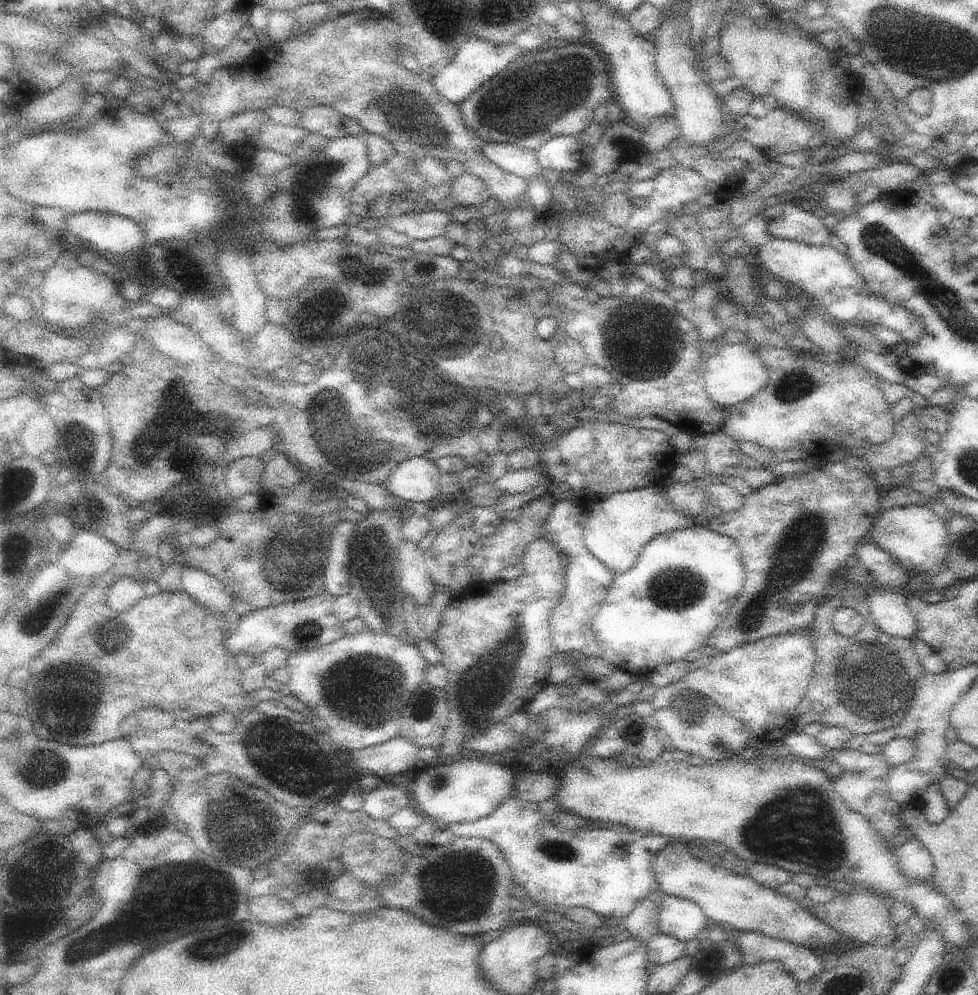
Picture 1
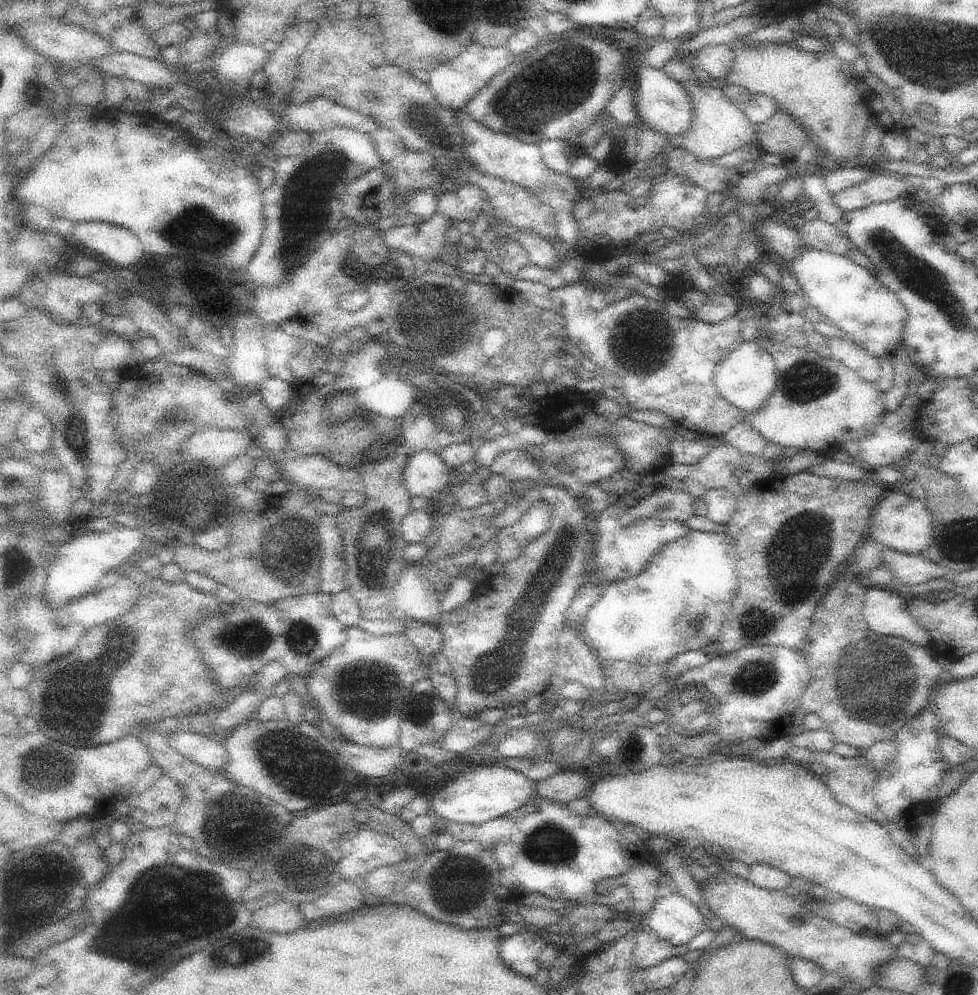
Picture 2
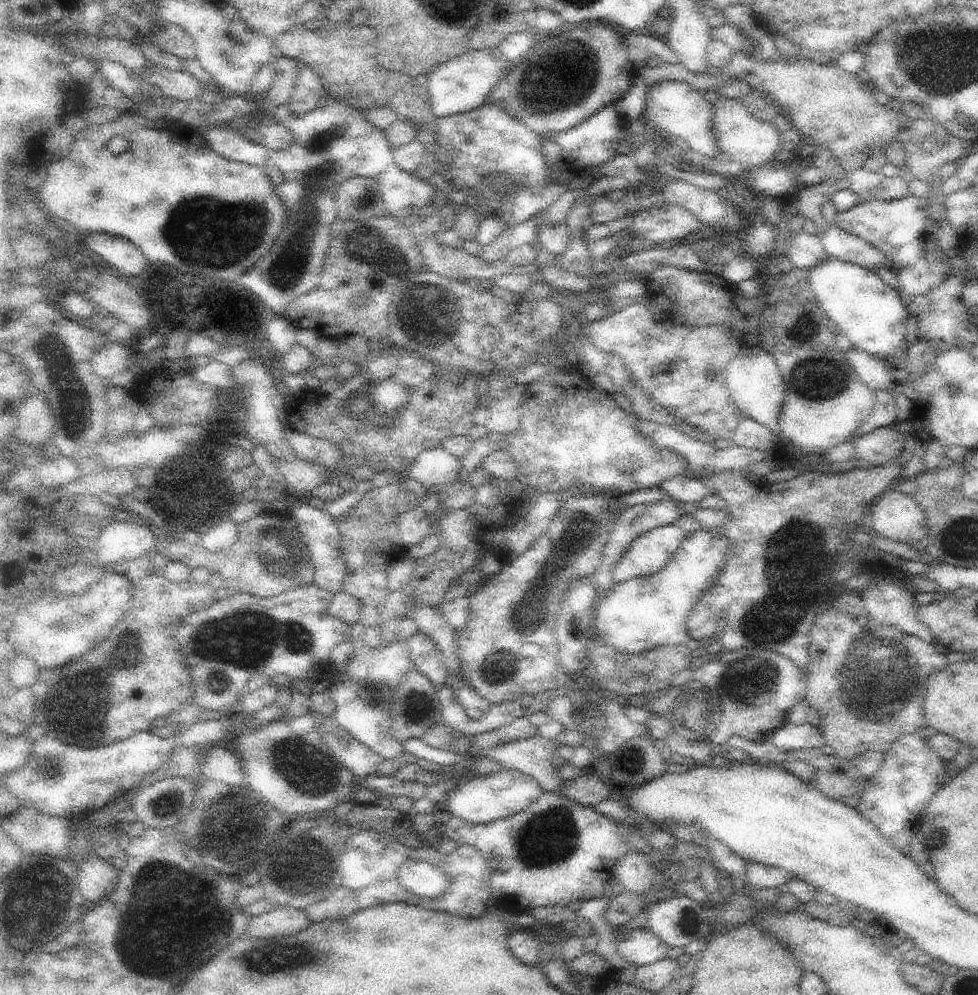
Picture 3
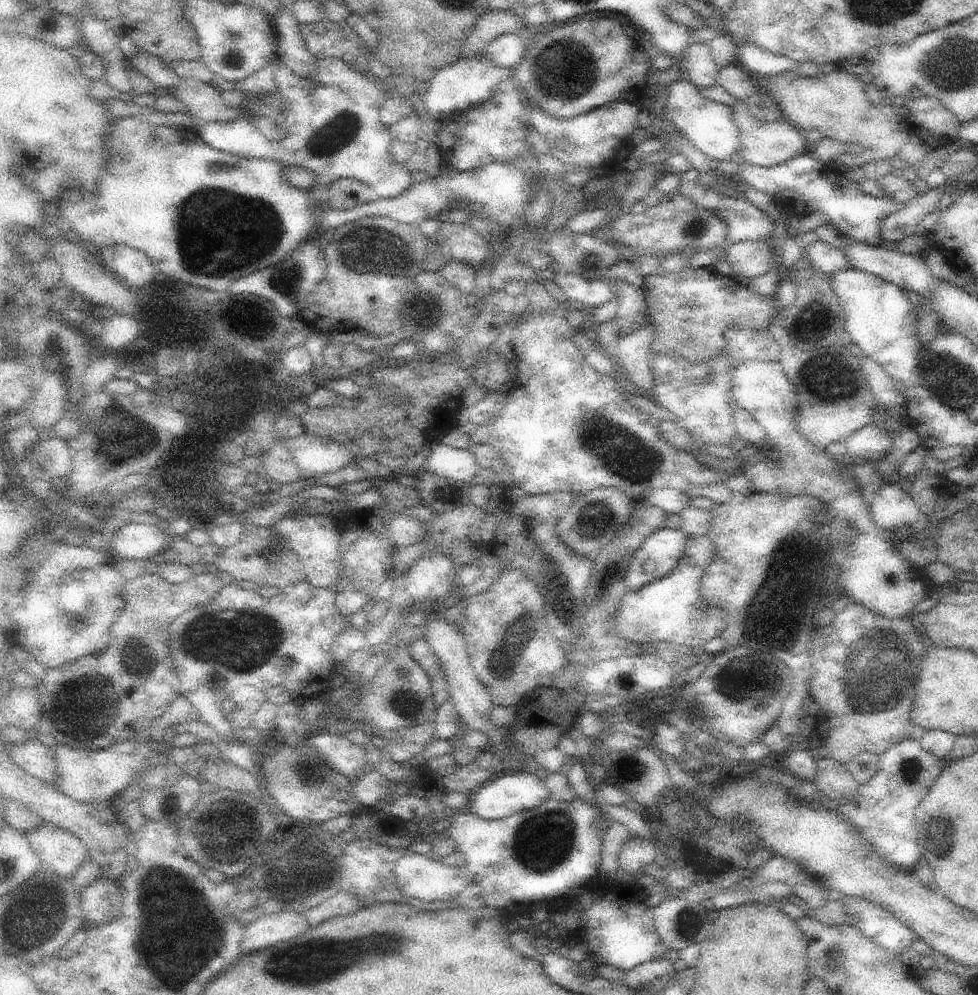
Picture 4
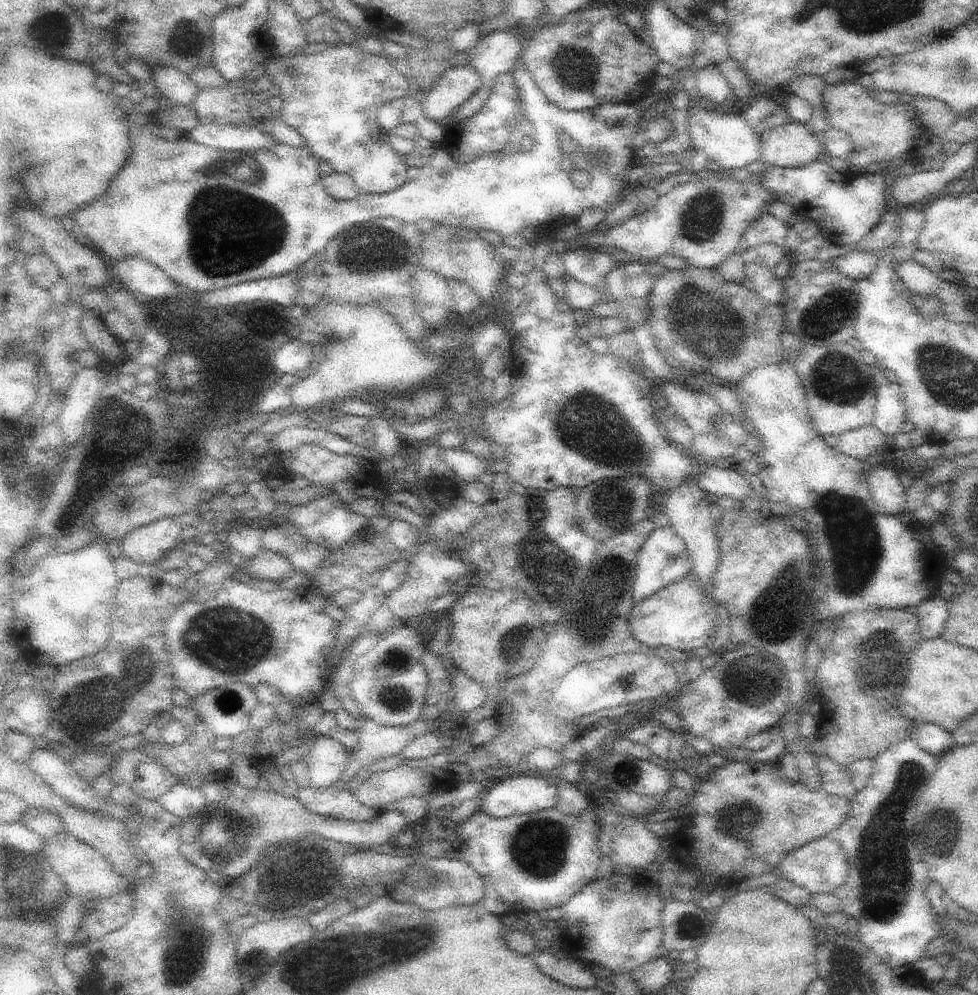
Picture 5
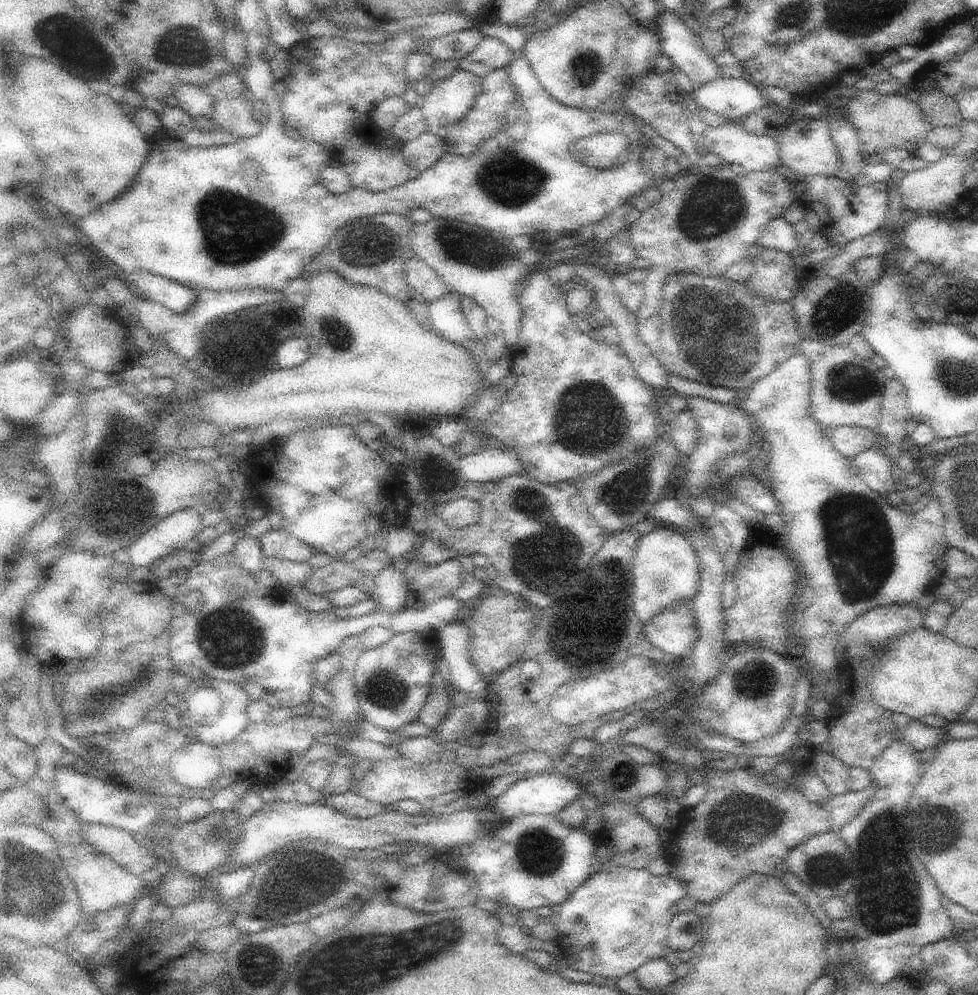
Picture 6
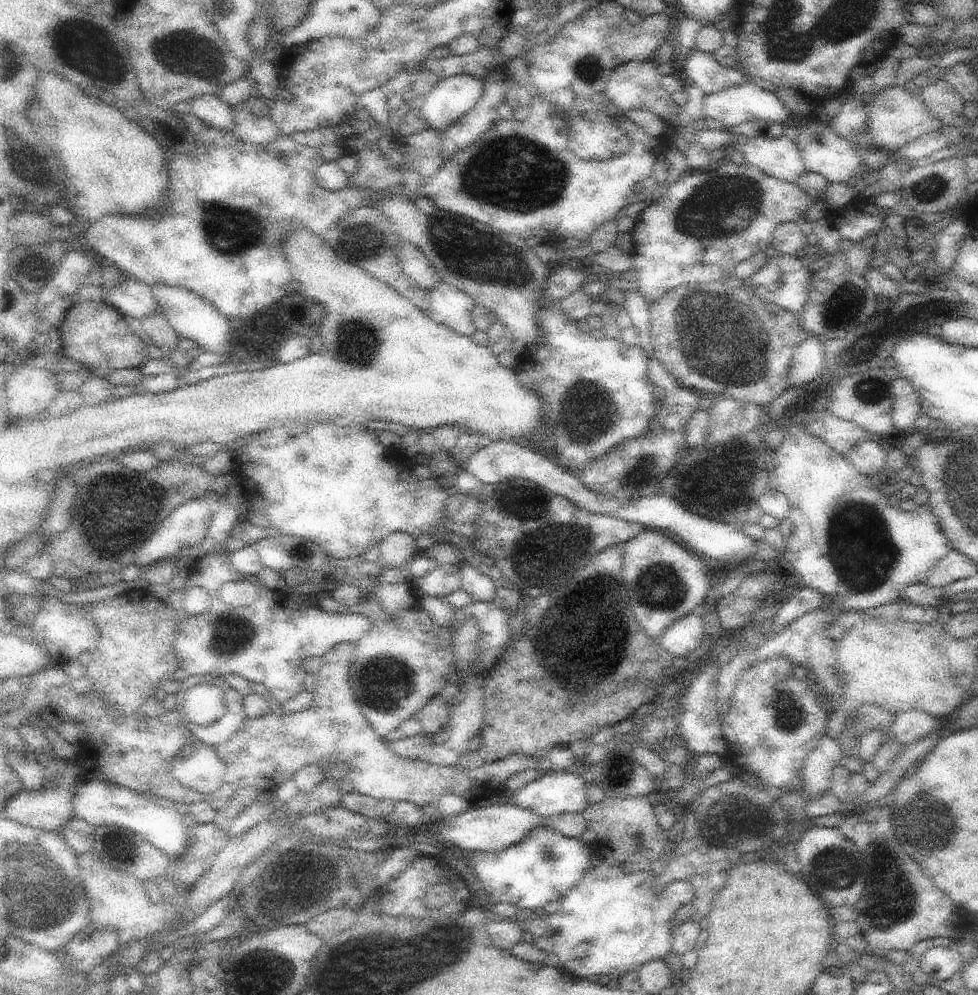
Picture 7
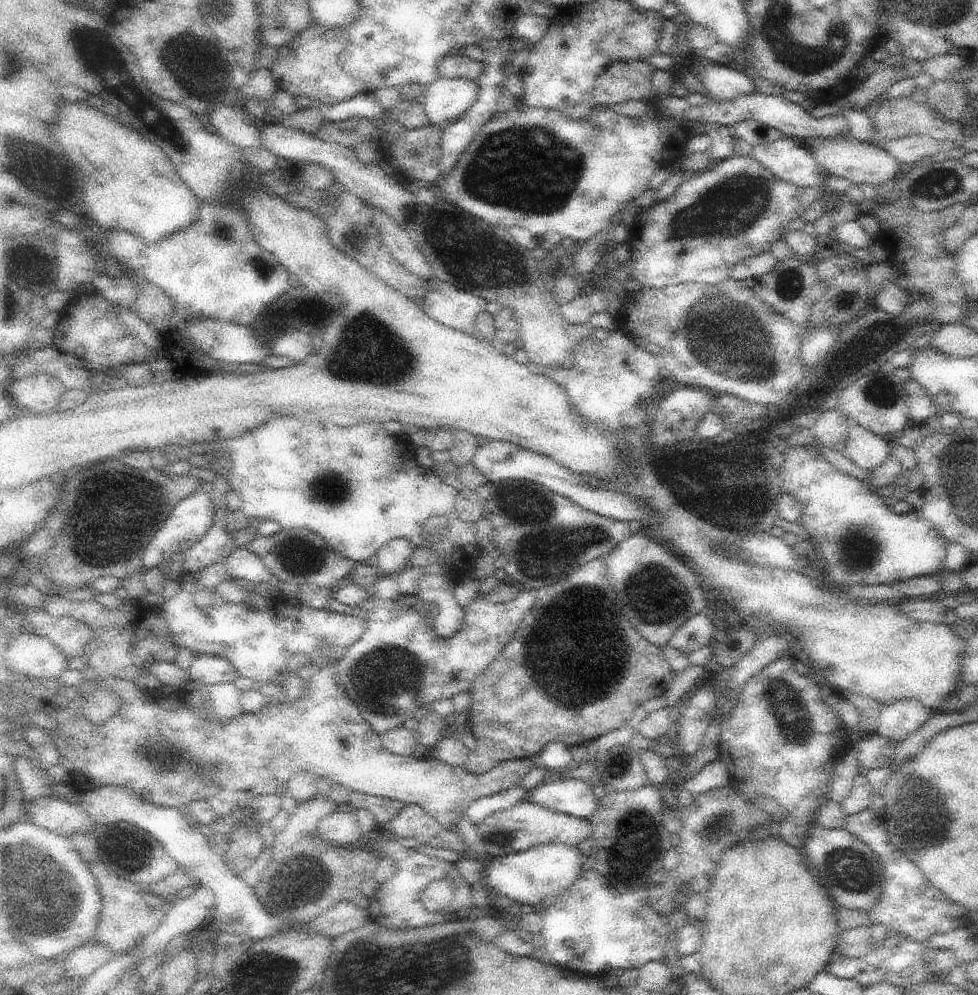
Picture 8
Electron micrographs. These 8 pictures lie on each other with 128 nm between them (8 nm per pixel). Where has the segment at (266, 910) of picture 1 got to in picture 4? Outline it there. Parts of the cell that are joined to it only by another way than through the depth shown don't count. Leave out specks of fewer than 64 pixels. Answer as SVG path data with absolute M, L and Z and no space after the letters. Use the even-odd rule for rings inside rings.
M298 912L265 914L246 928L242 938L241 958L294 940L310 929L304 914Z

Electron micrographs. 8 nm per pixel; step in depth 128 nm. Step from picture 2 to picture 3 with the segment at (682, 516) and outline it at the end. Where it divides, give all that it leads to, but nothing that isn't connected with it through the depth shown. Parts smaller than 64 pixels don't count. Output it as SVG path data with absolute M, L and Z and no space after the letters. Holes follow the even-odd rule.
M664 500L664 502L656 502L656 504L648 505L633 505L626 507L623 510L618 511L618 516L616 517L616 522L613 524L613 530L611 536L609 537L608 543L604 548L604 555L602 556L602 561L600 566L598 566L598 572L596 572L596 578L594 578L594 585L596 589L597 601L604 600L612 588L616 586L616 582L612 580L612 566L622 558L622 554L628 550L628 546L632 546L632 542L650 530L654 530L656 527L662 527L666 525L677 524L678 520L684 516L682 512L682 506L674 500Z

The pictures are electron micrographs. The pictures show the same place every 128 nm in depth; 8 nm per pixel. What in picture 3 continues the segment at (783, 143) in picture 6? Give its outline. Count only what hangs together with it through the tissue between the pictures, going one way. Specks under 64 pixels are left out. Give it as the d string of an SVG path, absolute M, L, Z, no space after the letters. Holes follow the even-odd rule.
M720 98L712 103L714 122L716 128L716 146L720 142L720 150L728 154L734 161L741 164L742 169L761 167L774 160L776 153L782 150L782 136L776 126L770 122L757 119L740 99Z

